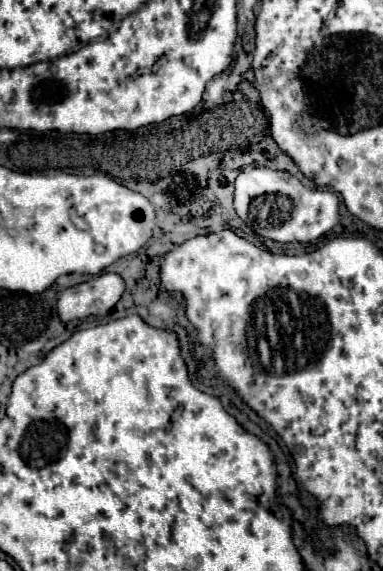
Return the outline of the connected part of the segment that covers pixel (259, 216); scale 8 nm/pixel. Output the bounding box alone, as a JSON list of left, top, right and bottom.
[235,166,339,242]

